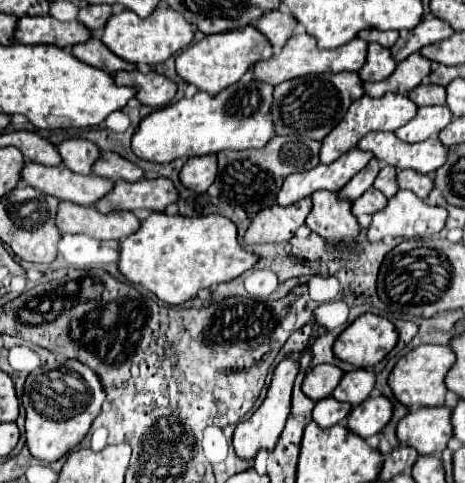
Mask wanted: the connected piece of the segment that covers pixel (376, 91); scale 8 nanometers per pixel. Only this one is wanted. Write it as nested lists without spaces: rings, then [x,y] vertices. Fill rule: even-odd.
[[[412,54],[408,60],[400,62],[396,72],[382,80],[382,82],[364,82],[366,86],[366,94],[370,94],[372,98],[380,98],[388,92],[398,92],[398,94],[406,94],[410,90],[414,90],[418,84],[422,84],[422,80],[432,72],[432,62],[426,60],[422,54]]]

